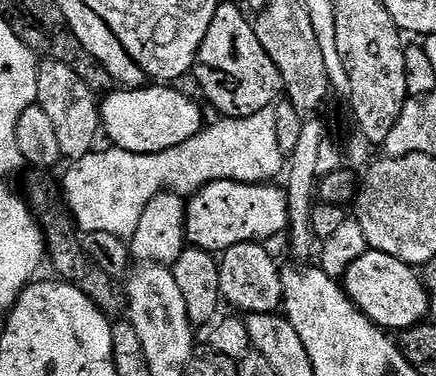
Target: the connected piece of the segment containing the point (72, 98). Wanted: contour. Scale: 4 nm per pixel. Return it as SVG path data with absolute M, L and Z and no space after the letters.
M44 60L39 65L36 103L40 105L42 110L46 110L46 114L50 117L50 123L54 126L54 131L58 133L58 146L61 157L65 161L81 160L83 156L94 151L97 147L96 139L101 139L102 136L98 96L97 93L90 90L90 86L86 86L86 82L82 82L82 78L78 78L78 74L74 74L70 65L57 60Z

